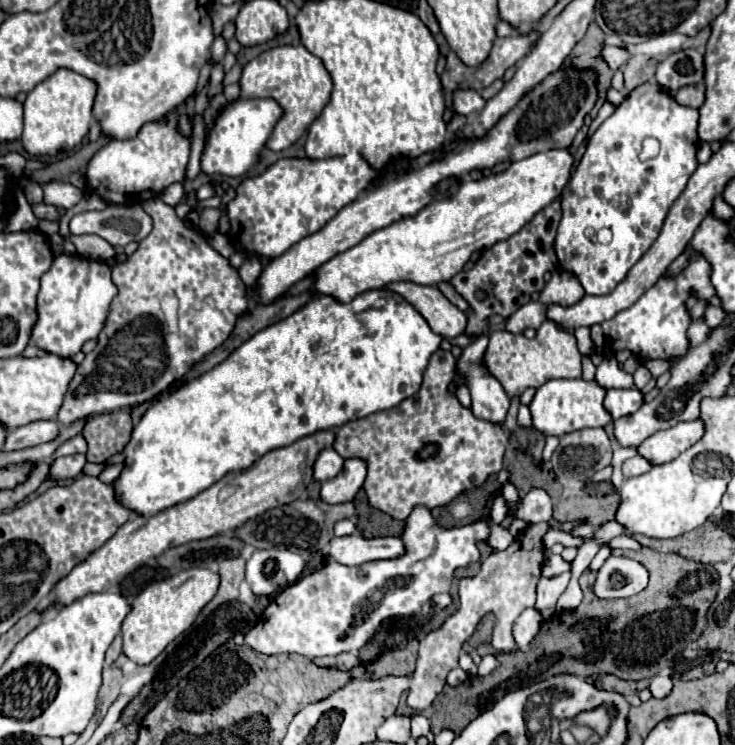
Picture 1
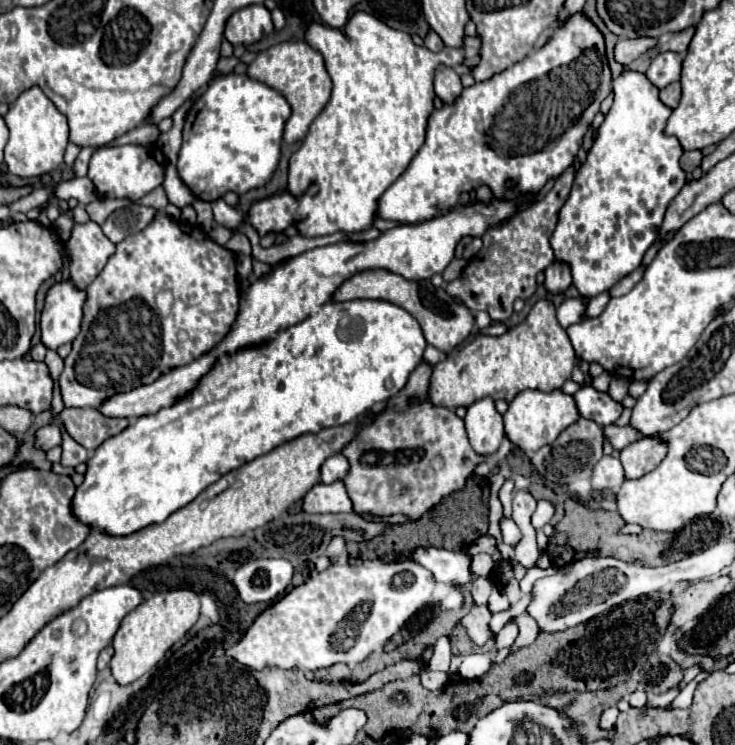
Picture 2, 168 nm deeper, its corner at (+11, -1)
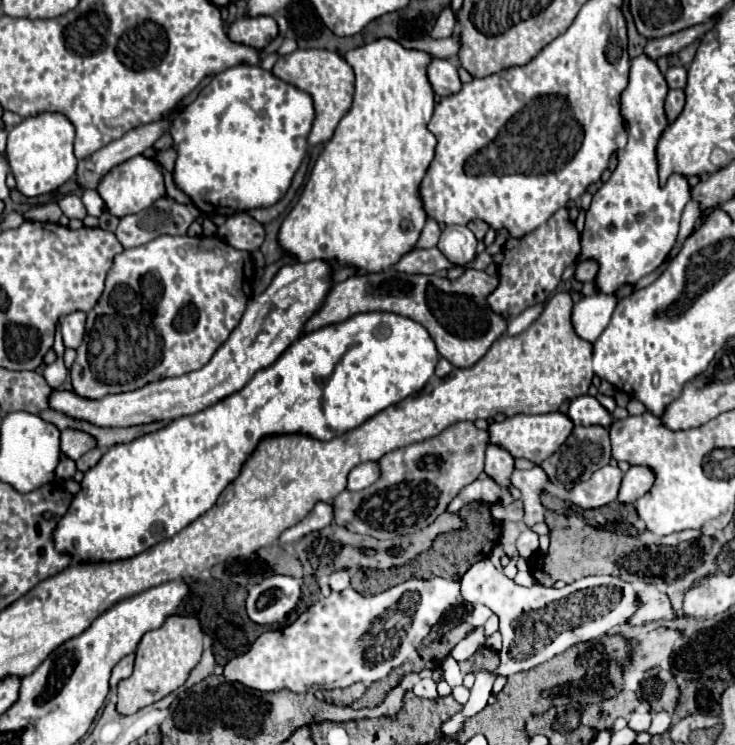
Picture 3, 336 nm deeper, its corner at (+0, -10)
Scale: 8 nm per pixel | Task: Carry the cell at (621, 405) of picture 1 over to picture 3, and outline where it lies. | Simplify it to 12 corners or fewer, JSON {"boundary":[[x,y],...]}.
{"boundary":[[589,394],[573,398],[575,426],[611,426],[609,412]]}

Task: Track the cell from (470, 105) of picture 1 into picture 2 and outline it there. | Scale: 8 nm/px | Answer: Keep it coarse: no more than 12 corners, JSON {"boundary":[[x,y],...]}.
{"boundary":[[440,67],[434,91],[444,103],[462,95],[462,83],[454,69]]}

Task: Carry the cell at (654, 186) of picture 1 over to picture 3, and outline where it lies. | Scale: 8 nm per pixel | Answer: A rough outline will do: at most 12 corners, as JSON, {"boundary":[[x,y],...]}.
{"boundary":[[631,60],[629,142],[593,196],[579,258],[613,294],[661,266],[691,200],[659,186],[667,82]]}

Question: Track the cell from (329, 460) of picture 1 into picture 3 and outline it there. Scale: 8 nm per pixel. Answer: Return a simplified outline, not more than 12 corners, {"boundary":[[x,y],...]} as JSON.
{"boundary":[[379,462],[351,470],[347,490],[363,490],[381,476]]}

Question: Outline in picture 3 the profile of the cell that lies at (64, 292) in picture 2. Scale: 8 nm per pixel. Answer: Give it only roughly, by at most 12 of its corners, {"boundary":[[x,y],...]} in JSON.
{"boundary":[[85,314],[61,320],[67,348],[79,348],[85,334]]}

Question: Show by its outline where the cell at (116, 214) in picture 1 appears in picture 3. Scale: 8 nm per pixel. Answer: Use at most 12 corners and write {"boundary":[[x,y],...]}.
{"boundary":[[169,196],[119,220],[117,240],[135,248],[163,234],[187,234],[193,204]]}

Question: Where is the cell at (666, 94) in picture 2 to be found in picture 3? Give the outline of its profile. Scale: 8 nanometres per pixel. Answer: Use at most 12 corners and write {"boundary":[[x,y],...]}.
{"boundary":[[669,90],[665,114],[673,122],[681,114],[685,92]]}

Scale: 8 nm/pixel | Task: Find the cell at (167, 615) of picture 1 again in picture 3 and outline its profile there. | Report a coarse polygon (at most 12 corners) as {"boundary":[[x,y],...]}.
{"boundary":[[175,614],[137,646],[123,716],[185,684],[203,652],[197,618]]}

